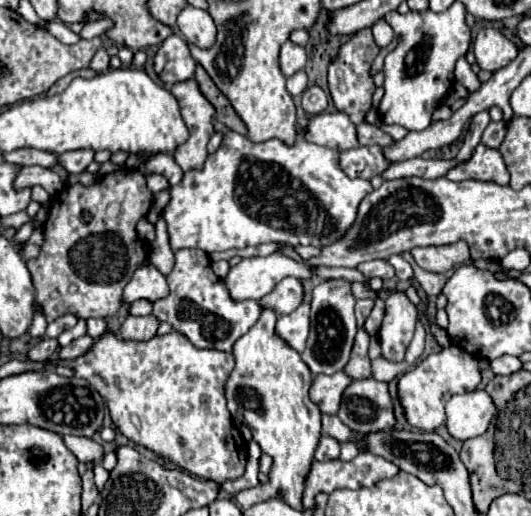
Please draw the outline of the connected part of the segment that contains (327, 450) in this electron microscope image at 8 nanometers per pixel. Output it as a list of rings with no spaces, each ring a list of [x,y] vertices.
[[[321,436],[317,452],[315,452],[315,460],[333,460],[333,458],[339,458],[337,440],[333,440],[331,436]]]

